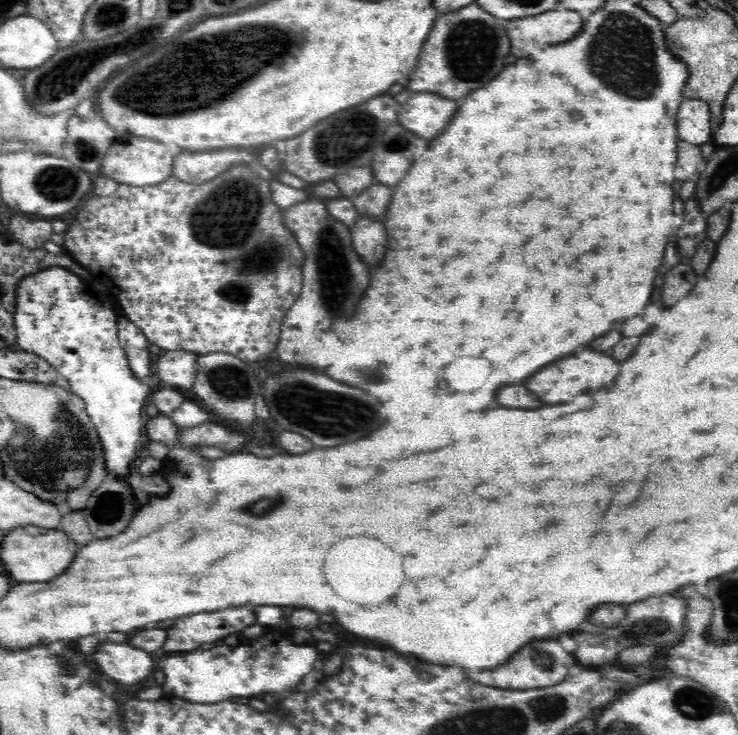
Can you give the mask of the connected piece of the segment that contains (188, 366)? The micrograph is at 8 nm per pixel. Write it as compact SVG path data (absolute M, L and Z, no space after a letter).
M164 351L156 362L158 378L166 384L176 384L191 390L196 383L196 358L196 353Z

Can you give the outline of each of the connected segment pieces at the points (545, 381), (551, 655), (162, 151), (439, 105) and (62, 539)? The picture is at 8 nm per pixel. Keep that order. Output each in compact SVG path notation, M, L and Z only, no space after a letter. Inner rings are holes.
M582 350L574 356L564 358L562 362L552 362L552 366L544 366L544 370L538 370L536 374L532 374L532 378L528 378L526 388L532 390L542 402L548 404L560 404L560 402L570 402L574 396L600 388L604 384L608 384L610 380L614 380L620 372L620 364L610 358L604 356L602 352L594 352L594 350Z
M532 642L532 646L526 646L520 654L516 654L516 658L512 658L512 662L508 662L504 666L504 670L502 668L498 668L498 670L472 670L472 674L468 674L468 678L480 685L497 689L543 689L564 681L569 676L568 668L577 664L572 653L567 652L560 642Z
M134 137L132 142L115 141L104 154L98 174L118 181L118 184L134 186L158 184L173 175L173 158L174 156L168 152L168 146L158 141L146 140L144 137Z
M416 94L404 102L406 104L400 106L398 122L420 138L434 138L458 110L454 100L436 94Z
M18 526L10 532L4 542L2 562L6 564L10 576L20 583L48 582L64 574L73 562L79 550L77 545L65 532L58 529L45 529L41 526Z

